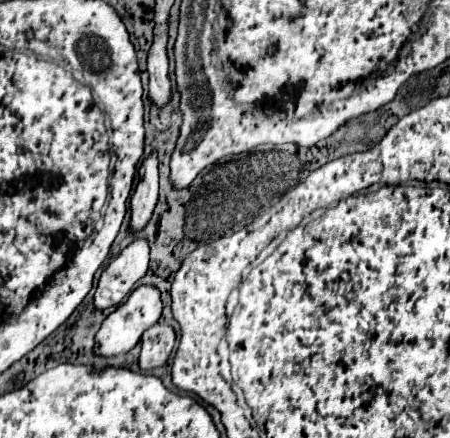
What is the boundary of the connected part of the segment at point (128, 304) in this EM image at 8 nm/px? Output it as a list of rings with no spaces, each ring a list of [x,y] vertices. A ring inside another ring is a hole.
[[[140,285],[136,287],[130,297],[116,307],[116,311],[112,311],[100,331],[96,333],[96,355],[104,355],[104,357],[110,357],[110,355],[120,355],[120,353],[128,353],[142,337],[142,333],[146,329],[150,329],[152,325],[158,323],[158,319],[162,317],[162,299],[160,299],[160,289],[154,287],[154,285]]]

